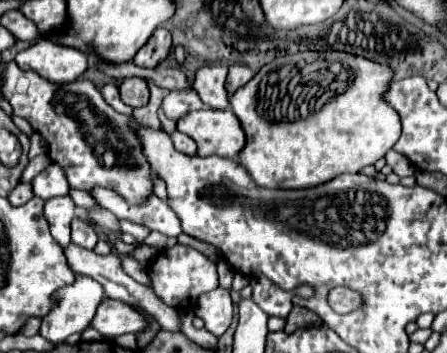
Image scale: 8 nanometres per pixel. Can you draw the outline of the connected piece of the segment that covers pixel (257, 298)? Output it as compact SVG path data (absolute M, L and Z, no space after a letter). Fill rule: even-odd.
M251 279L251 287L253 287L253 301L267 313L273 317L287 317L291 311L291 295L279 287L275 287L275 283L271 283L269 279Z

